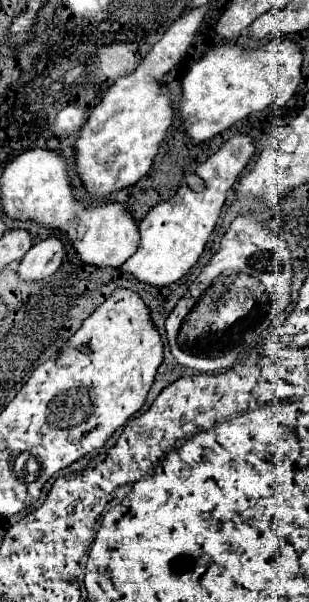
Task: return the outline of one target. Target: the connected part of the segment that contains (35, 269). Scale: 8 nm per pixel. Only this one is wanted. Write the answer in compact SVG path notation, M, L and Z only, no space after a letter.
M57 237L35 243L29 253L21 259L17 273L21 281L41 281L51 277L65 255L65 245Z

